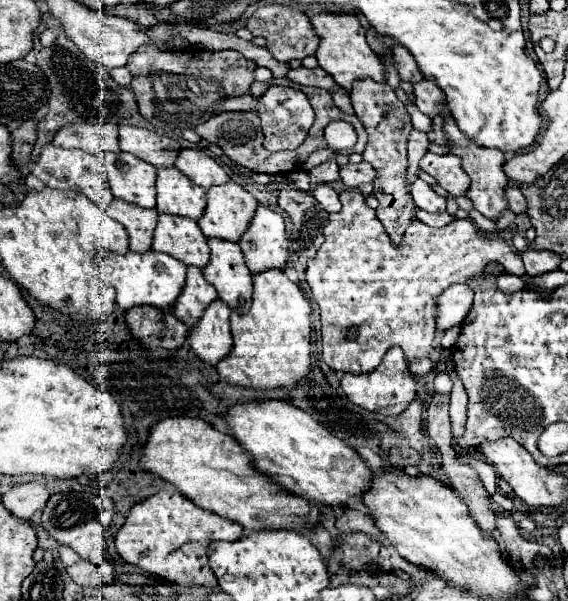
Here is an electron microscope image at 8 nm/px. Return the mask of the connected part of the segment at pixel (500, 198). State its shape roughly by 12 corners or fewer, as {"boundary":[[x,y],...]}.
{"boundary":[[442,106],[452,154],[472,184],[466,196],[490,220],[508,210],[504,152],[476,146]]}

